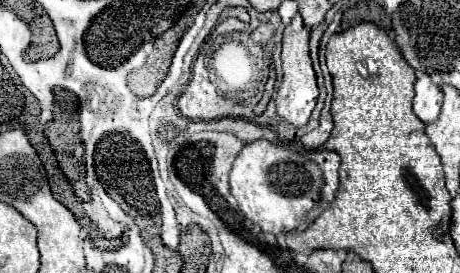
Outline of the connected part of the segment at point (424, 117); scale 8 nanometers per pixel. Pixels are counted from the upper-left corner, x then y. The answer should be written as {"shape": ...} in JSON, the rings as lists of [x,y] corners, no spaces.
{"shape":[[[423,74],[423,76],[415,82],[413,110],[415,110],[417,118],[419,118],[423,124],[435,122],[435,120],[437,120],[437,114],[439,114],[439,110],[441,110],[441,102],[443,102],[443,92],[441,92],[441,88],[435,86],[427,74]]]}

